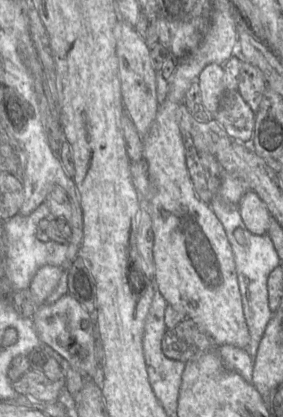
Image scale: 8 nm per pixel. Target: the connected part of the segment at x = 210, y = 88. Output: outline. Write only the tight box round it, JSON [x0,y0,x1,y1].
[198,63,226,115]

